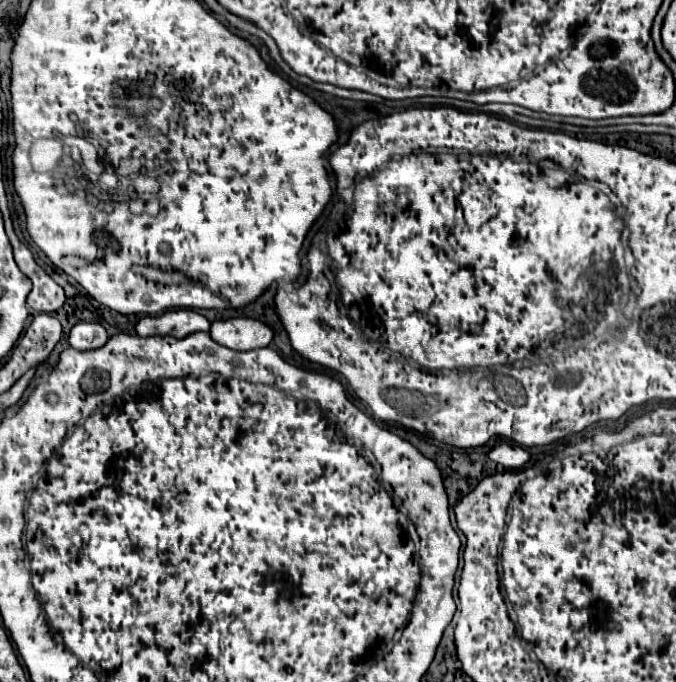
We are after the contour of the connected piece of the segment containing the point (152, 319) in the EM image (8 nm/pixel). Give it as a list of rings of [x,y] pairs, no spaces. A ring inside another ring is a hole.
[[[167,310],[159,316],[145,316],[135,326],[139,336],[185,338],[193,332],[209,332],[209,320],[195,310]]]

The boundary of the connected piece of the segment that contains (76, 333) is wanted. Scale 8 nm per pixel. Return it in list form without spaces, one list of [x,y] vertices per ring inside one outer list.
[[[79,322],[71,328],[69,344],[77,350],[95,350],[109,340],[105,328],[97,322]]]

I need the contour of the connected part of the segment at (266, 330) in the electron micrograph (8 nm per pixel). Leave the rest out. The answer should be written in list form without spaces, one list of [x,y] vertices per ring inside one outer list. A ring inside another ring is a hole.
[[[229,318],[211,324],[211,338],[231,350],[257,350],[269,346],[273,332],[267,324],[253,318]]]

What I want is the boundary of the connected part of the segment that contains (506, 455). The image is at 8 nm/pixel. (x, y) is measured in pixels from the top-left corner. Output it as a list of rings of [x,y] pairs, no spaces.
[[[497,440],[495,448],[489,452],[489,458],[505,468],[521,468],[529,462],[529,452],[521,446],[513,446],[511,442]]]

